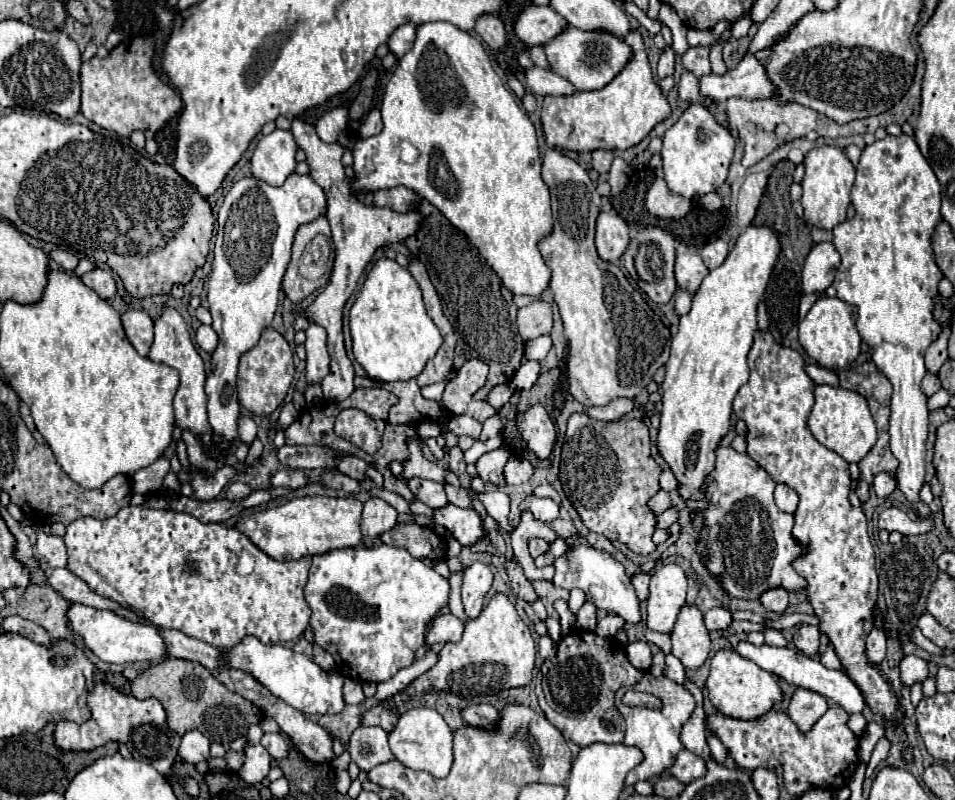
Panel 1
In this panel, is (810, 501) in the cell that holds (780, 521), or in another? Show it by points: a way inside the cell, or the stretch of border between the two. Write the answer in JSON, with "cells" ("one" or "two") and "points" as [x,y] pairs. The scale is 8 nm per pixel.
{"cells":"two","points":[[794,514],[793,536],[802,545],[805,545],[807,551],[793,566],[807,581],[808,588],[806,593]]}

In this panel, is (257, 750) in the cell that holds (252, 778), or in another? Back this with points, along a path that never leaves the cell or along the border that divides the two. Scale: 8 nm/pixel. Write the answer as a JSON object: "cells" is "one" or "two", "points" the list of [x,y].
{"cells":"one","points":[[253,764]]}

